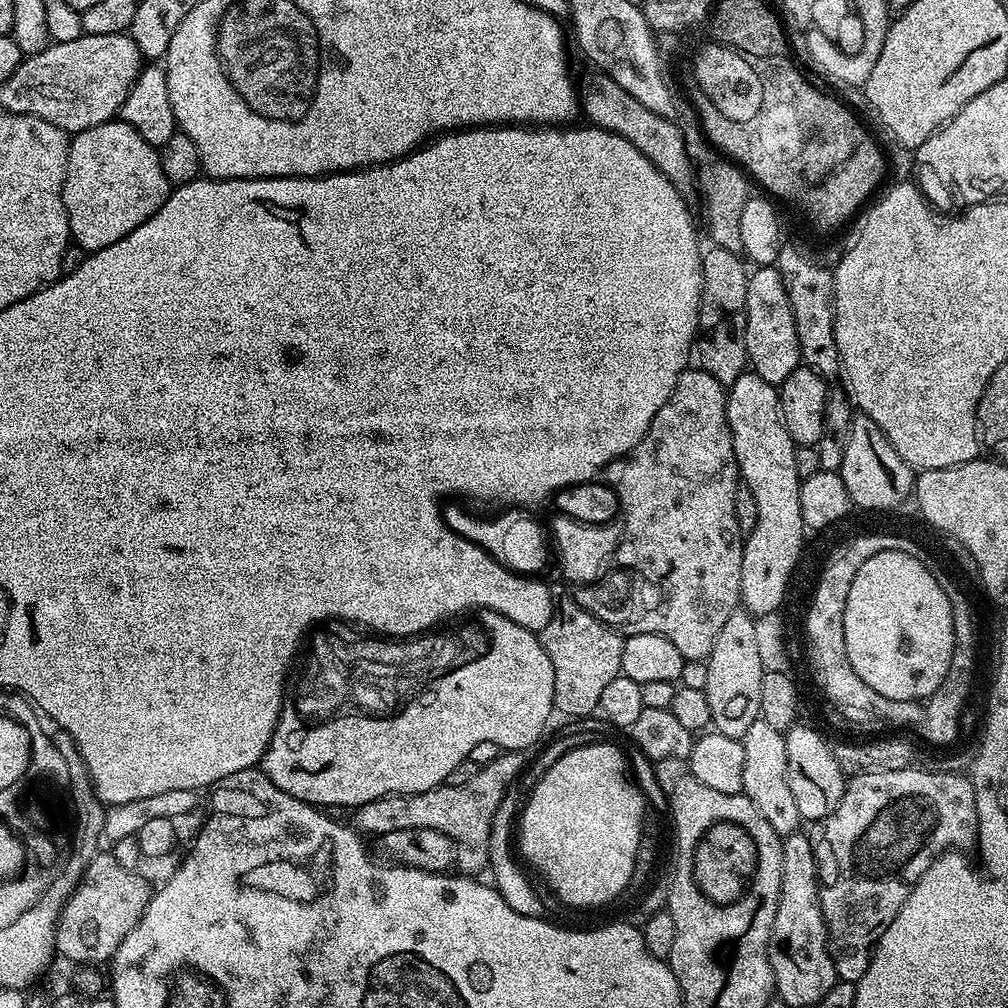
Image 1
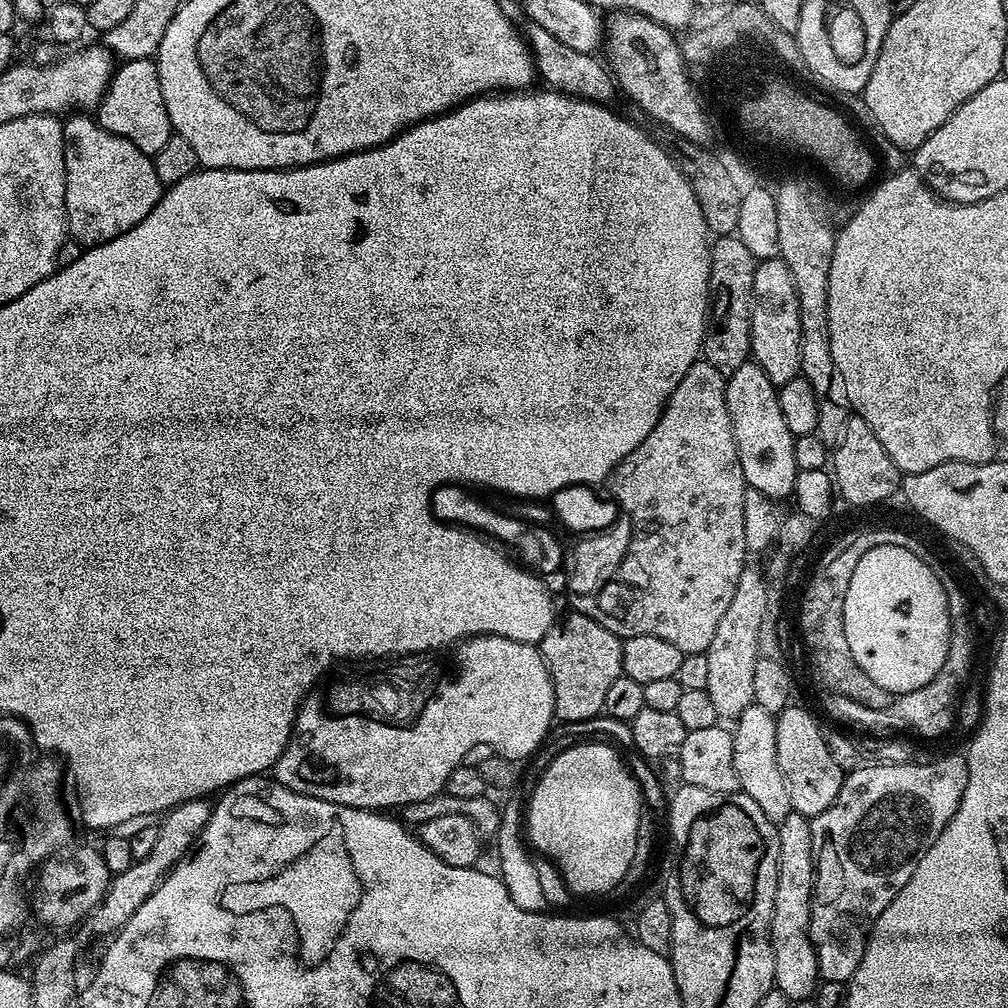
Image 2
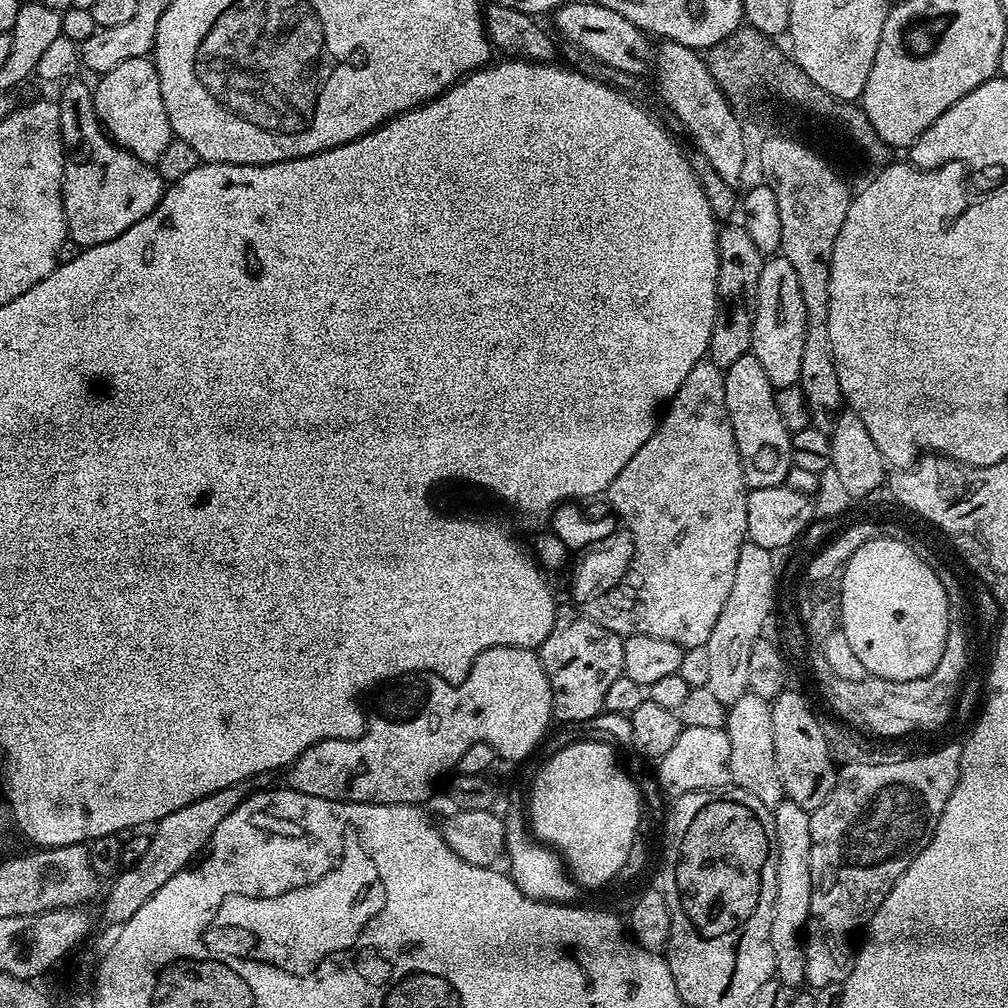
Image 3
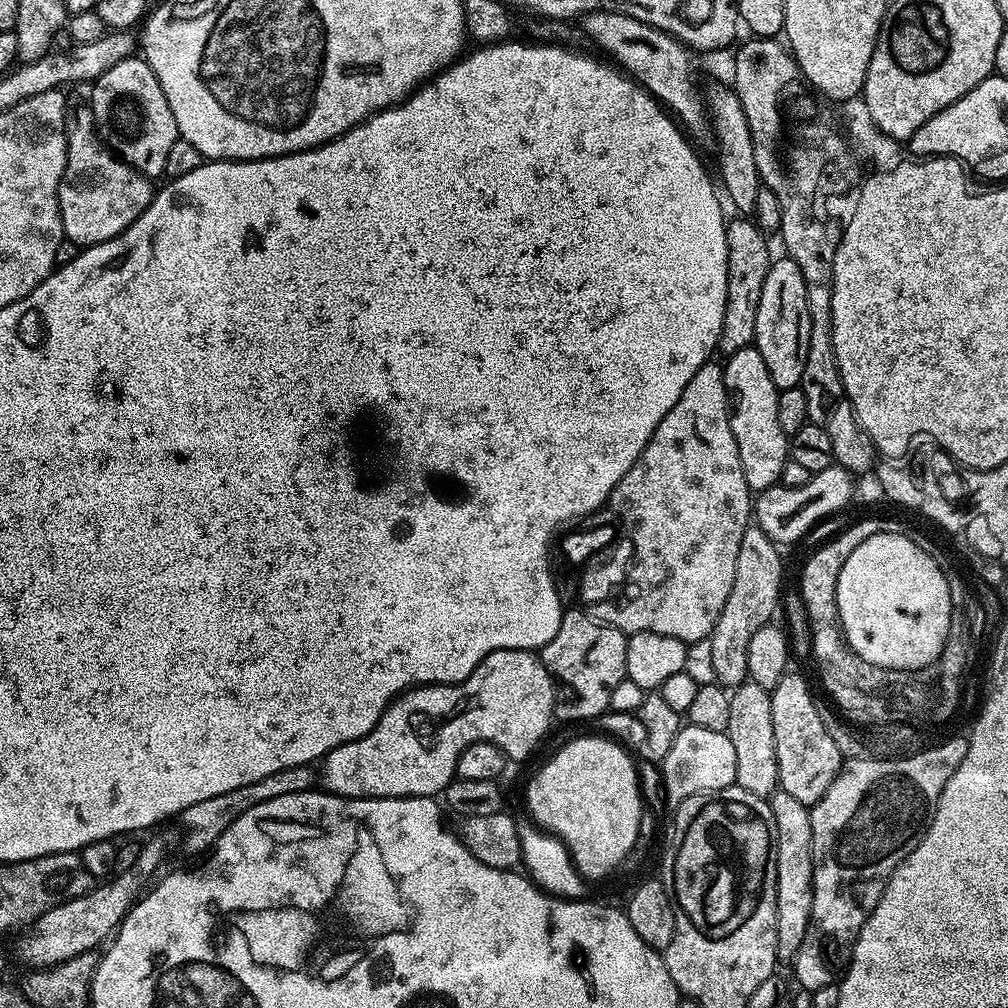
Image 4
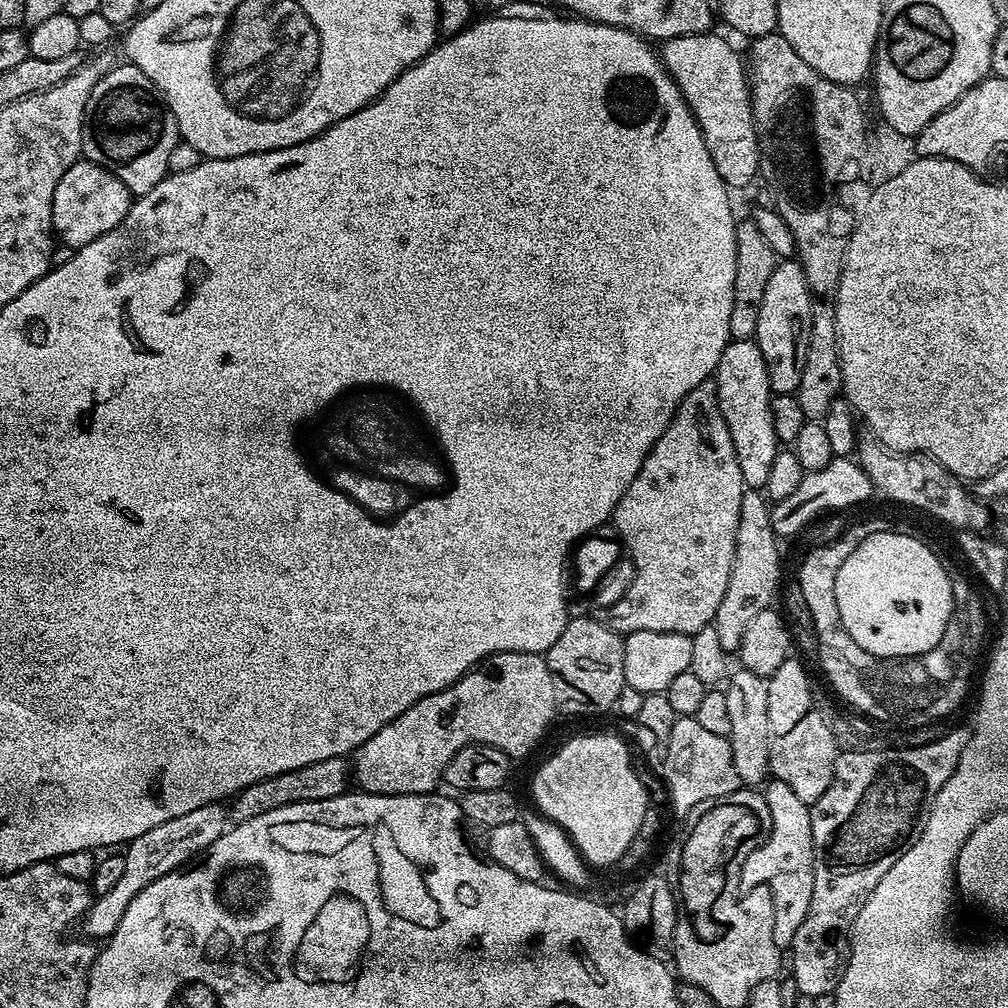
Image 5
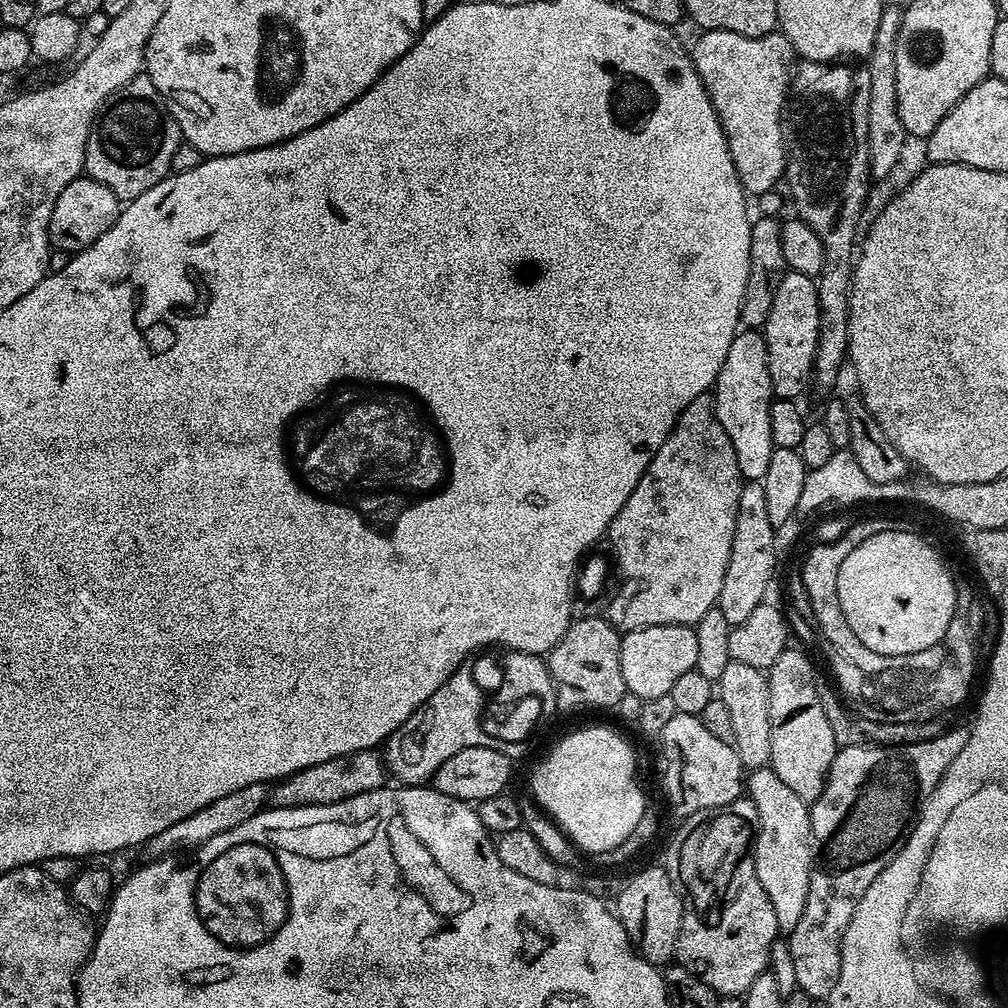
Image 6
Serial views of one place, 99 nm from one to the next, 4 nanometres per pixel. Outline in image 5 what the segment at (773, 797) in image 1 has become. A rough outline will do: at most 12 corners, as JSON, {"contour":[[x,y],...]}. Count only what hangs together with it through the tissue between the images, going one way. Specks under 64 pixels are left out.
{"contour":[[733,671],[734,770],[741,785],[769,779],[768,681]]}

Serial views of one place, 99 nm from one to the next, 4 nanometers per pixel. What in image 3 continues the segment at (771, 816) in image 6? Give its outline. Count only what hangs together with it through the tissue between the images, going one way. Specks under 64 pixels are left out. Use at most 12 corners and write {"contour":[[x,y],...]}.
{"contour":[[810,812],[772,813],[775,979],[803,985],[810,914]]}

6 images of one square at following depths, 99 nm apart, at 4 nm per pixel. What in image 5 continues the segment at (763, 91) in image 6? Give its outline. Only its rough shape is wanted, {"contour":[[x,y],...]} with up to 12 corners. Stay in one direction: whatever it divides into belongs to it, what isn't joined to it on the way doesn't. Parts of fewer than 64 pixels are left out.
{"contour":[[711,31],[663,41],[729,189],[760,171],[743,55]]}

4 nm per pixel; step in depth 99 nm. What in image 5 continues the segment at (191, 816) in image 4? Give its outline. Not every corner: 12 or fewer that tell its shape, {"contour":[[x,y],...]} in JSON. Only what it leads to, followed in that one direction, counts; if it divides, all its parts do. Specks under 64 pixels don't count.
{"contour":[[349,761],[310,762],[229,803],[241,824],[282,806],[343,796]]}

